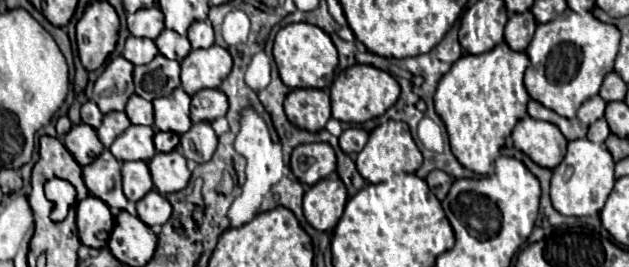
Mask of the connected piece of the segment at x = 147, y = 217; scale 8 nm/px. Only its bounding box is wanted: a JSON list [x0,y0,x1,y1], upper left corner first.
[136,190,172,226]

